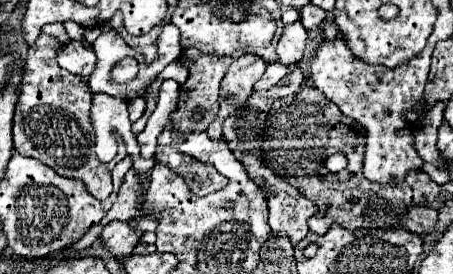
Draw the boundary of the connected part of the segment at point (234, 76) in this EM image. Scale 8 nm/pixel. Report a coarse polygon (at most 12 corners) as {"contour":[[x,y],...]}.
{"contour":[[242,54],[220,82],[220,112],[210,138],[222,140],[222,122],[252,94],[266,62]]}

